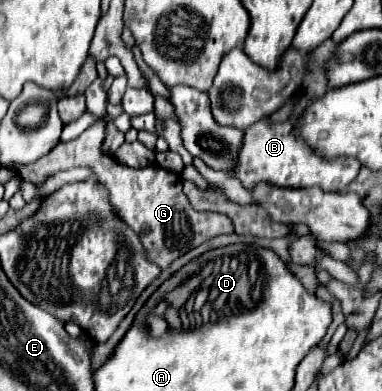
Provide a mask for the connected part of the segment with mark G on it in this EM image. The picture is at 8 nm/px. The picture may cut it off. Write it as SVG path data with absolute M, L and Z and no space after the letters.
M97 121L91 127L87 127L77 139L69 143L59 143L53 147L41 161L35 161L33 165L17 167L21 171L21 177L43 185L51 175L57 171L73 169L73 167L87 167L97 177L97 181L107 189L109 203L113 205L117 217L125 221L141 239L147 259L161 269L165 269L169 263L173 263L177 257L187 253L189 249L201 245L207 239L213 239L221 233L233 233L233 221L225 217L223 213L201 213L195 211L185 193L183 193L183 179L179 173L167 171L159 165L147 165L147 167L129 167L119 163L113 155L103 151L103 139L105 139L105 121Z

